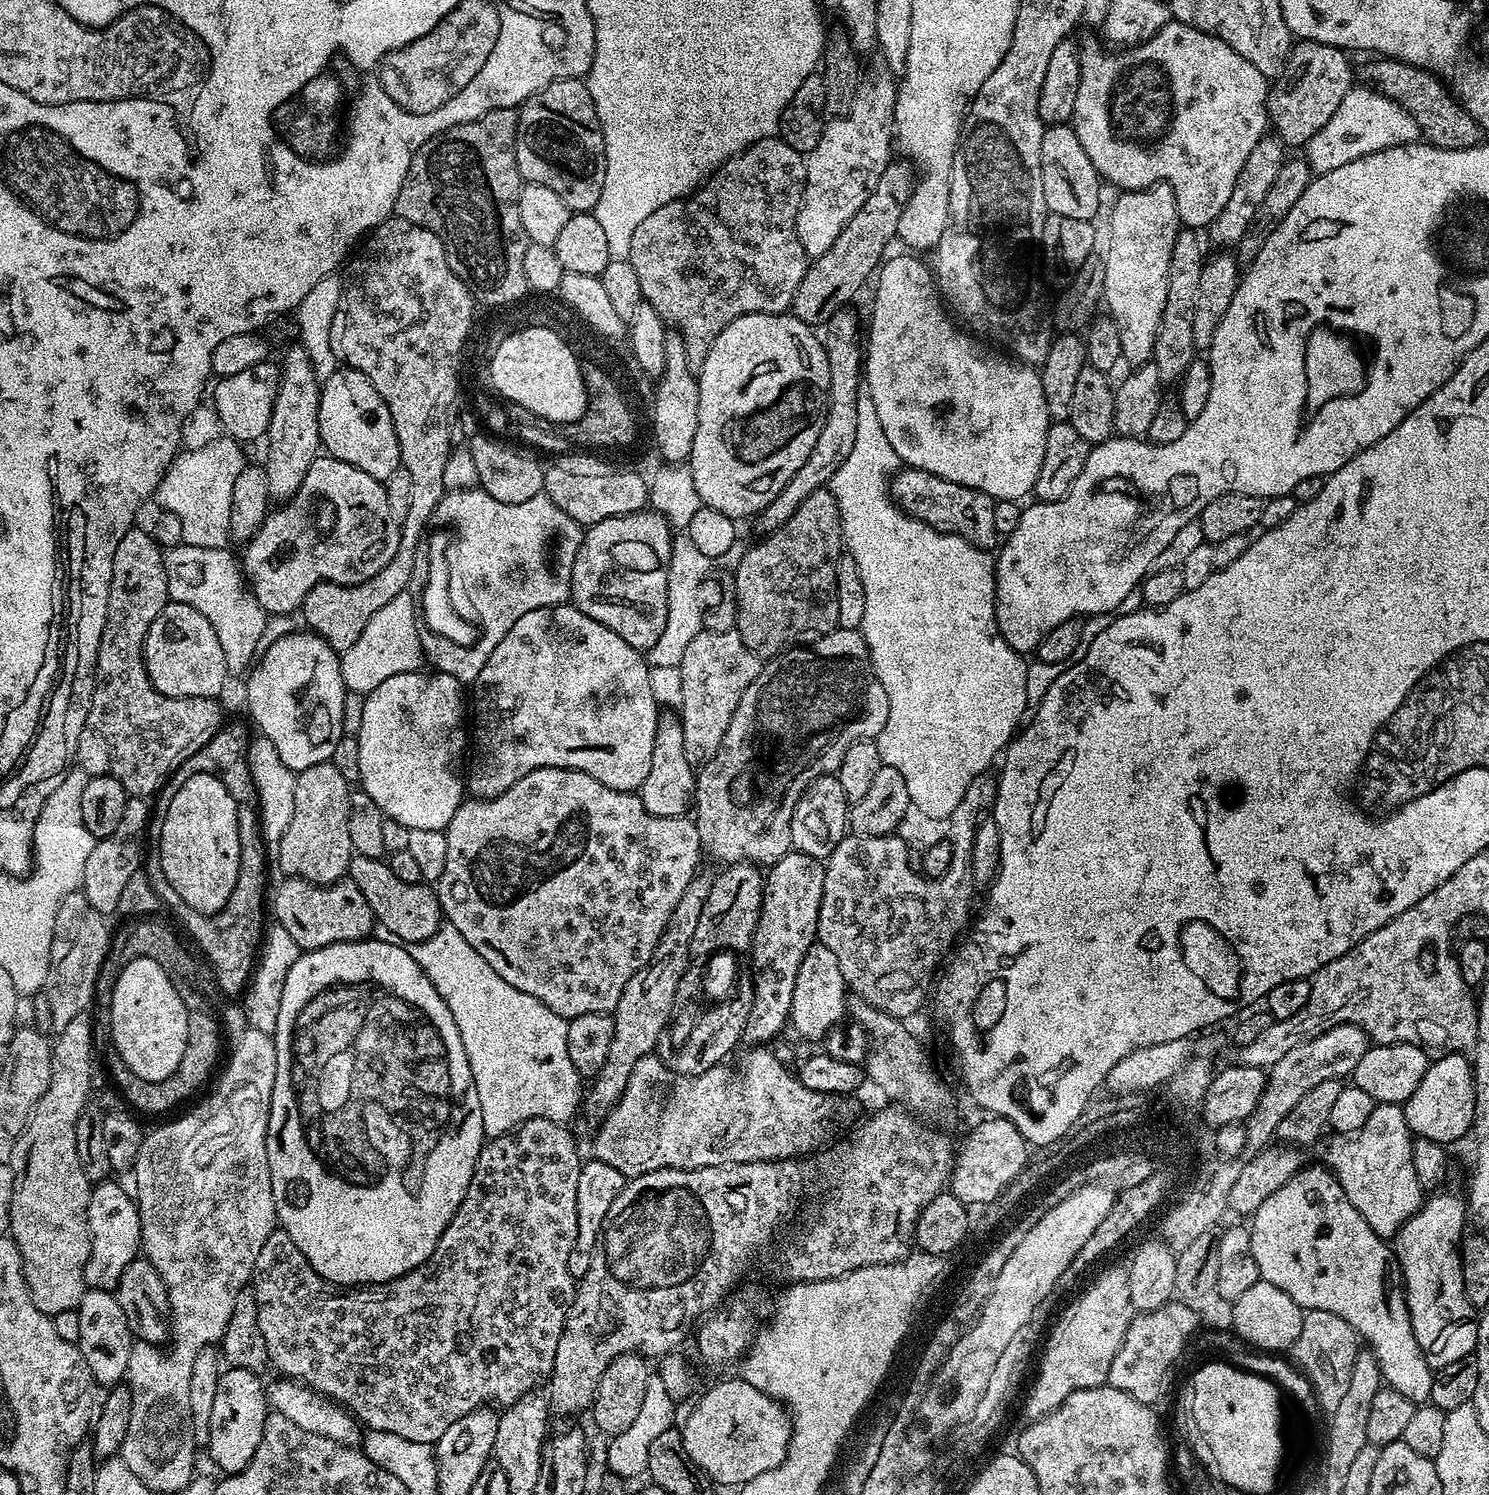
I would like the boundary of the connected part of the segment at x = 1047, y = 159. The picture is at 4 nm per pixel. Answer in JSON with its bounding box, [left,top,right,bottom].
[1042,123,1102,221]

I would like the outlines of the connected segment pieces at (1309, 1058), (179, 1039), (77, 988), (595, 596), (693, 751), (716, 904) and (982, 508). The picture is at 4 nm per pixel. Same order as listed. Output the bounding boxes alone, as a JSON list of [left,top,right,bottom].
[[1243,1024,1369,1154],[110,958,190,1082],[43,890,110,1030],[571,510,673,650],[678,630,761,766],[690,862,765,958],[890,466,998,550]]

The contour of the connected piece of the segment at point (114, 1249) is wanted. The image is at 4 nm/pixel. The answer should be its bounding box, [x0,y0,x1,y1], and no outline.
[84,1178,142,1292]

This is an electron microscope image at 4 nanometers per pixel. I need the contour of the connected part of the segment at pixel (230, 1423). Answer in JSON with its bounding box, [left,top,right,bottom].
[206,1368,270,1473]

